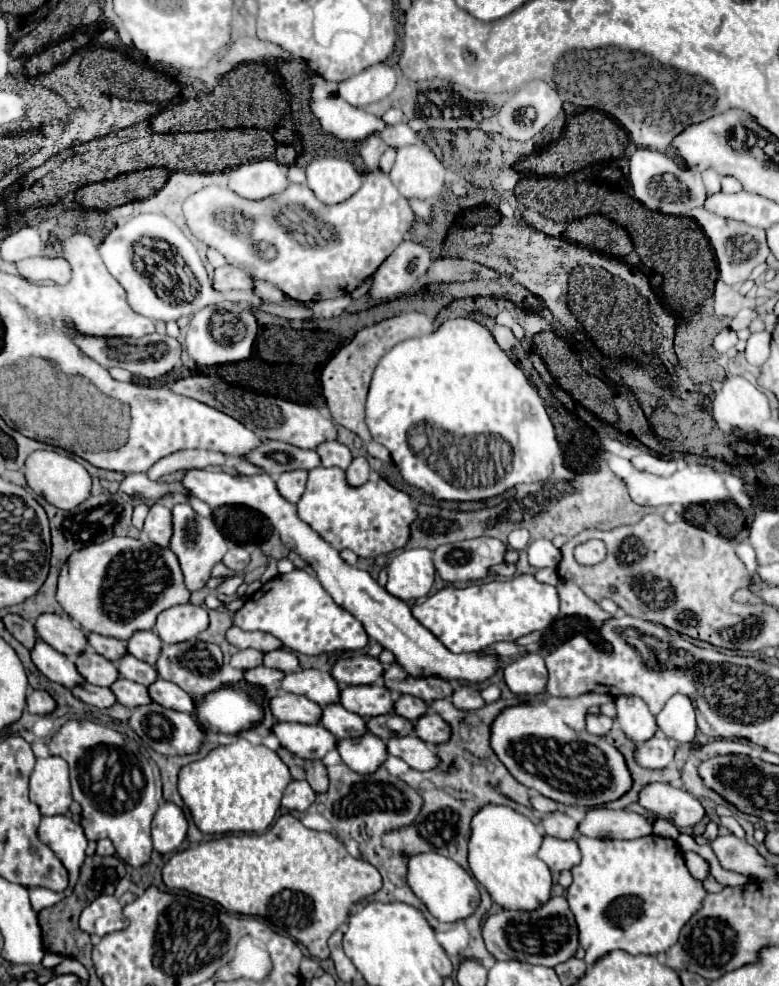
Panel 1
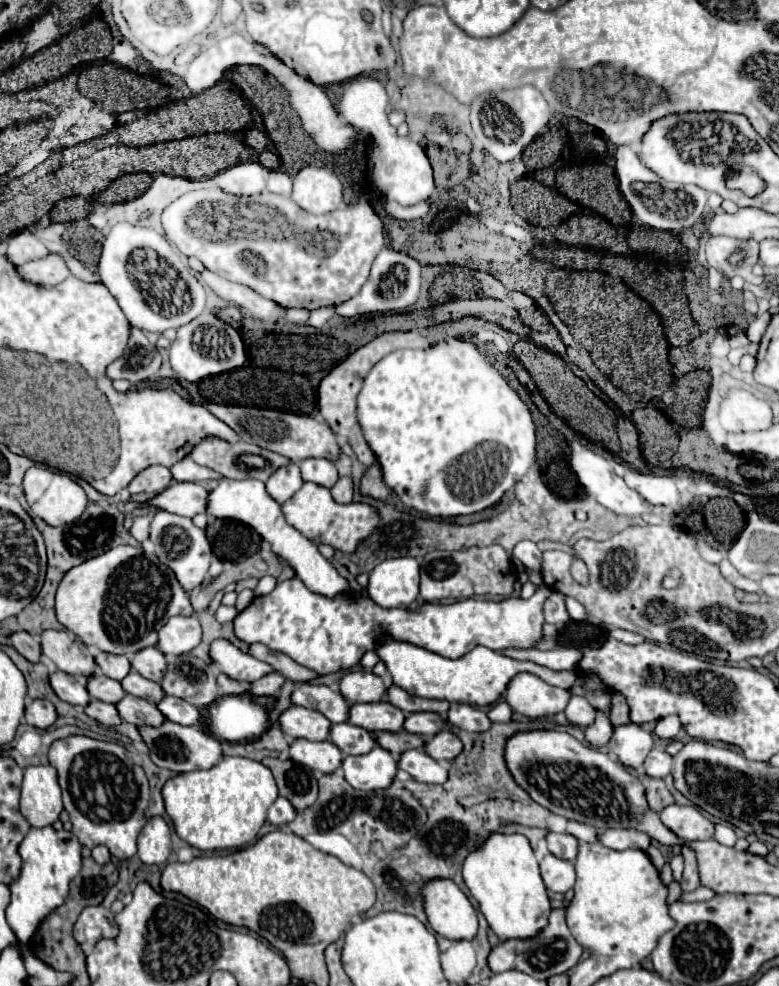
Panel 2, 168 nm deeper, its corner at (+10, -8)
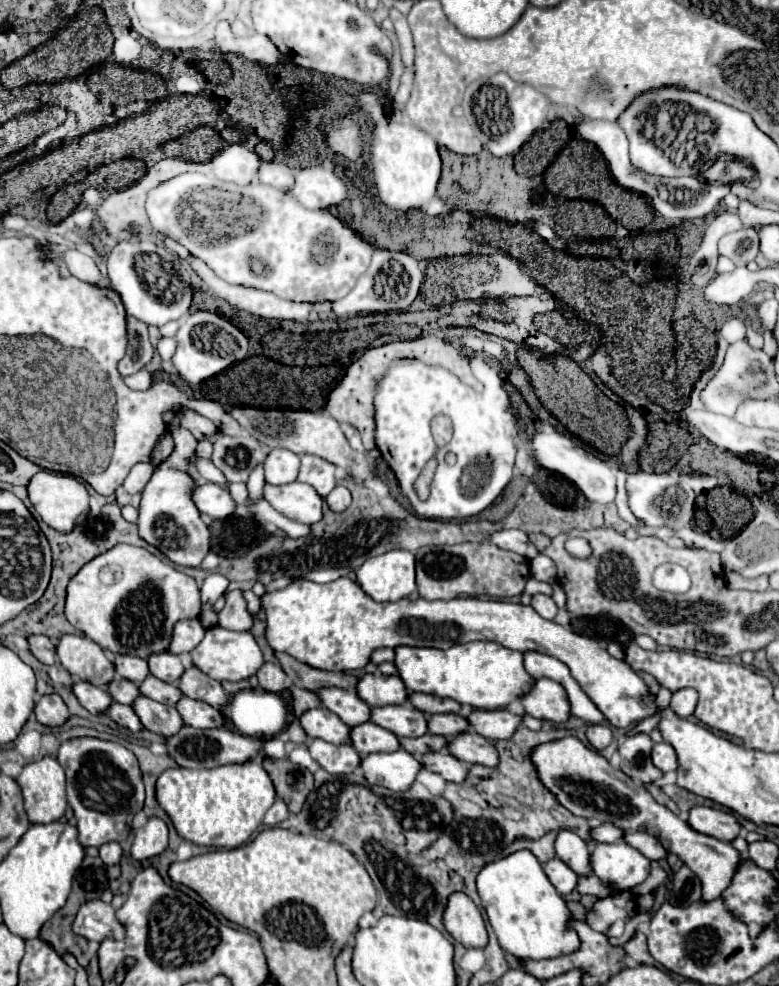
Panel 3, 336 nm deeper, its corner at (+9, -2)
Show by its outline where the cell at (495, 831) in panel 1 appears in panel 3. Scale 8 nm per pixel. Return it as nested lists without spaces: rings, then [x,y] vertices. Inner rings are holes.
[[[520,850],[506,858],[500,858],[498,862],[486,864],[476,878],[476,884],[478,884],[480,898],[486,902],[488,920],[504,952],[512,954],[518,960],[546,960],[546,958],[558,958],[564,954],[574,954],[580,948],[580,938],[576,930],[570,928],[574,914],[570,912],[562,896],[556,892],[556,888],[550,884],[548,876],[544,874],[540,862],[536,860],[532,852]]]

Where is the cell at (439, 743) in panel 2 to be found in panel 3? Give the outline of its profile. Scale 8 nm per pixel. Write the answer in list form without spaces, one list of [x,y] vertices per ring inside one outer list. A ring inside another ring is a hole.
[[[474,730],[462,732],[458,734],[450,744],[448,750],[452,756],[456,756],[458,760],[466,762],[466,764],[482,764],[482,766],[496,766],[498,762],[498,754],[496,754],[496,746],[494,742],[486,740],[484,736],[476,734]]]

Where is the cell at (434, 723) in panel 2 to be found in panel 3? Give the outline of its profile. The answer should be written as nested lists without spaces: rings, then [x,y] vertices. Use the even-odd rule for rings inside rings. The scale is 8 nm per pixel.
[[[434,714],[428,718],[428,728],[432,734],[440,734],[440,736],[446,736],[448,740],[452,740],[454,736],[466,732],[470,728],[470,724],[460,714]]]

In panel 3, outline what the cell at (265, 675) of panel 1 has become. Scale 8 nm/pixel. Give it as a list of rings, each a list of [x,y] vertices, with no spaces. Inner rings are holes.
[[[264,662],[264,666],[260,666],[256,676],[258,676],[258,682],[264,690],[268,690],[268,692],[282,692],[284,690],[286,674],[278,664]]]

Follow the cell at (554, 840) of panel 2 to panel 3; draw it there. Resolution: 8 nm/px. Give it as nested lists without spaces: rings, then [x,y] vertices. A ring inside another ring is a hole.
[[[560,830],[556,840],[556,856],[568,864],[578,876],[590,876],[592,866],[588,862],[588,846],[586,842],[570,830]]]

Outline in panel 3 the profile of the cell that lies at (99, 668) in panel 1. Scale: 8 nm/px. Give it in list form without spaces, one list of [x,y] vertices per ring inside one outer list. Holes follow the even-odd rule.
[[[114,680],[114,682],[108,684],[106,690],[120,704],[132,704],[140,696],[138,686],[134,682],[128,682],[128,680]]]

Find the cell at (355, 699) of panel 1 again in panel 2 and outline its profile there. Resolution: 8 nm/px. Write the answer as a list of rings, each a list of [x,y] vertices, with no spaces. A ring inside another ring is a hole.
[[[387,700],[353,704],[349,708],[349,722],[369,732],[379,732],[379,730],[397,732],[403,728],[403,720],[405,720],[405,714],[393,704],[389,704]]]

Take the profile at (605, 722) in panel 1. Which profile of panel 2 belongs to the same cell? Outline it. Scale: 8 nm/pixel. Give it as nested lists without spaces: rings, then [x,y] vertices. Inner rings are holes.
[[[597,710],[595,722],[585,728],[585,740],[593,748],[599,748],[599,746],[605,746],[609,742],[611,734],[613,734],[613,724],[609,720],[609,714],[603,710]]]

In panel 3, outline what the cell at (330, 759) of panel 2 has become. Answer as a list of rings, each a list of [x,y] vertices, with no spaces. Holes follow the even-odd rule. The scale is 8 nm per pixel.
[[[316,738],[316,740],[308,742],[308,750],[310,750],[312,758],[316,762],[320,762],[320,766],[330,774],[350,774],[362,762],[362,756],[356,752],[356,748],[352,744],[336,746],[336,744]]]

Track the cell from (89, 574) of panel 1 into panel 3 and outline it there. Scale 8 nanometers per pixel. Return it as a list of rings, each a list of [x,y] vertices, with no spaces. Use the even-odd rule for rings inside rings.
[[[118,544],[112,550],[90,560],[68,584],[66,598],[66,618],[68,622],[84,632],[98,646],[114,654],[130,654],[138,658],[148,658],[150,654],[166,652],[172,642],[172,630],[178,620],[200,616],[200,590],[192,576],[176,570],[174,566],[162,562],[144,548]]]

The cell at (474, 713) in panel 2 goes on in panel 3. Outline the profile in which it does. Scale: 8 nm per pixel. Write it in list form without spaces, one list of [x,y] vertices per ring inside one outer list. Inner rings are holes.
[[[474,710],[468,716],[468,722],[488,740],[504,740],[512,738],[516,728],[522,724],[522,716],[512,714],[510,710]]]

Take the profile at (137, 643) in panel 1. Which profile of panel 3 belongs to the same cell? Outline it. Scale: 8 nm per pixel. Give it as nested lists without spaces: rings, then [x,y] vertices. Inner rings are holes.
[[[162,652],[162,654],[152,654],[148,658],[148,666],[150,666],[150,674],[168,682],[168,684],[174,684],[180,680],[180,674],[184,674],[184,666],[180,662],[180,658],[176,654],[170,654],[170,652]]]

